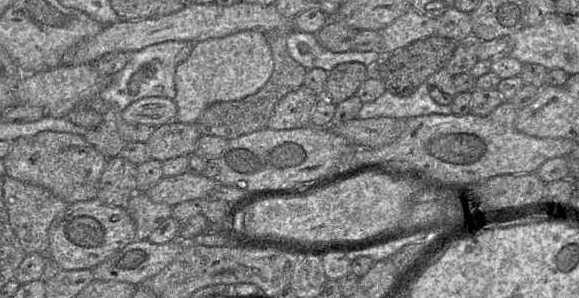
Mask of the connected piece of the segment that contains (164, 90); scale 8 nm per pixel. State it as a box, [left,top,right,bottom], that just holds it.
[99,41,187,117]

